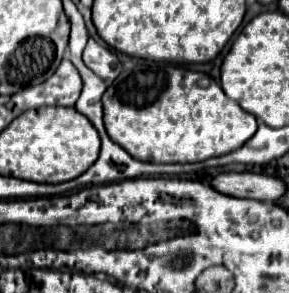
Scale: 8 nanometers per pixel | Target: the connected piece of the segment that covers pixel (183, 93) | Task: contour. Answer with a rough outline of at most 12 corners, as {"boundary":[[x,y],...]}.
{"boundary":[[119,54],[109,138],[155,164],[237,150],[257,120],[211,76]]}

